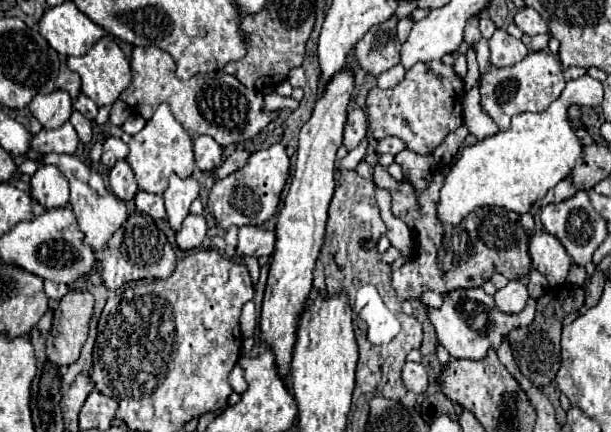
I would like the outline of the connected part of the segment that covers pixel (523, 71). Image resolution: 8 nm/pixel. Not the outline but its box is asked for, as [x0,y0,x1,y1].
[477,40,565,130]

